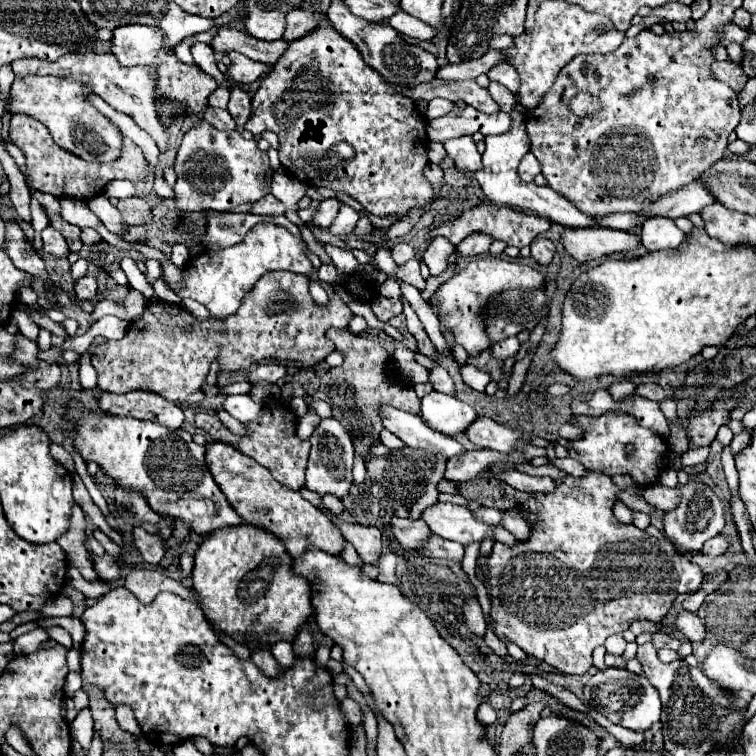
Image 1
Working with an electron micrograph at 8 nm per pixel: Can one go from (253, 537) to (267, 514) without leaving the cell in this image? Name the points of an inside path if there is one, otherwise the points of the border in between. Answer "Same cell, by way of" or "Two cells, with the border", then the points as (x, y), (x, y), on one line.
Two cells, with the border (246, 523), (258, 526), (263, 530), (267, 530), (267, 532), (271, 532), (272, 535), (278, 536), (292, 559)

